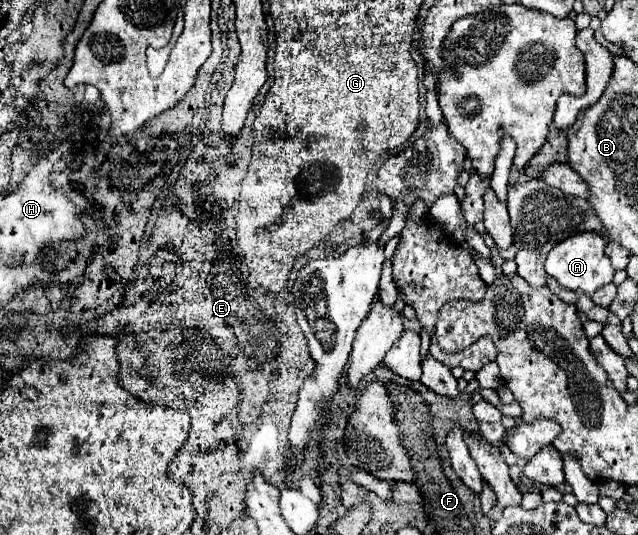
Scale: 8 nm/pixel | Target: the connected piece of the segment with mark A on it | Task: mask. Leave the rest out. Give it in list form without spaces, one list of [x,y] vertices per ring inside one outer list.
[[[577,233],[555,245],[545,261],[547,275],[555,277],[561,287],[569,291],[583,291],[587,295],[593,295],[597,289],[613,281],[615,269],[611,265],[611,259],[605,255],[607,241],[599,233]]]

